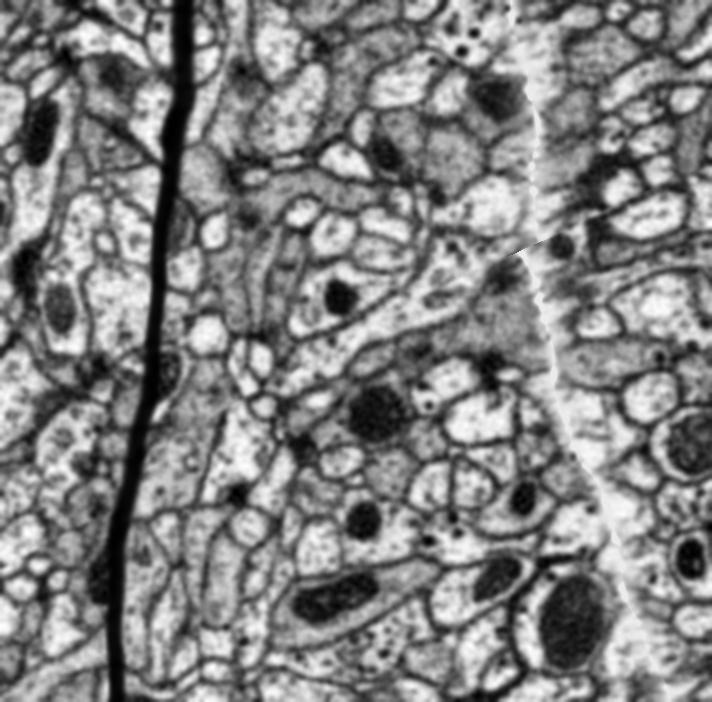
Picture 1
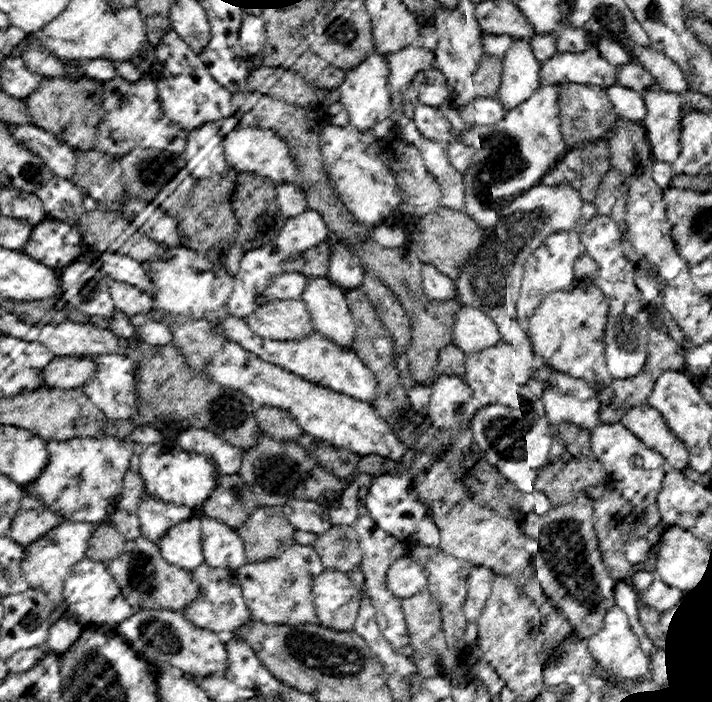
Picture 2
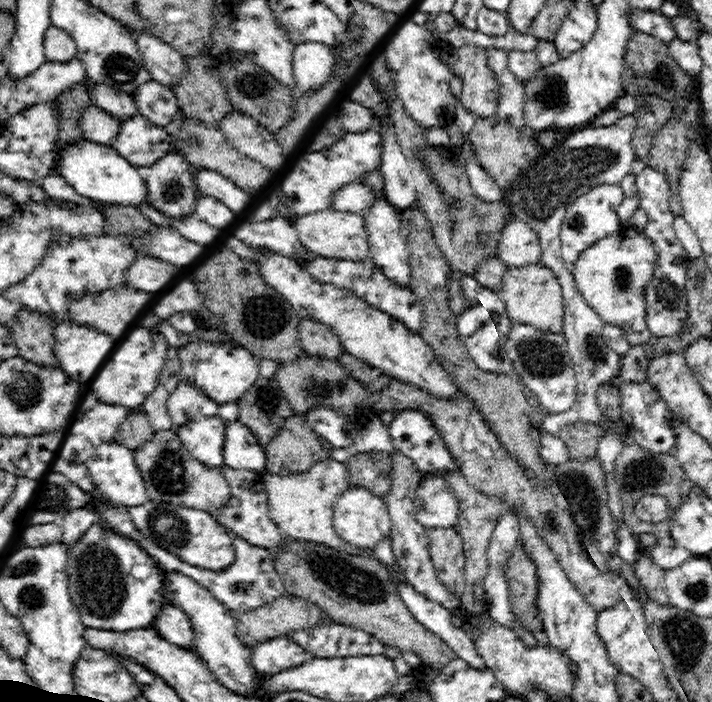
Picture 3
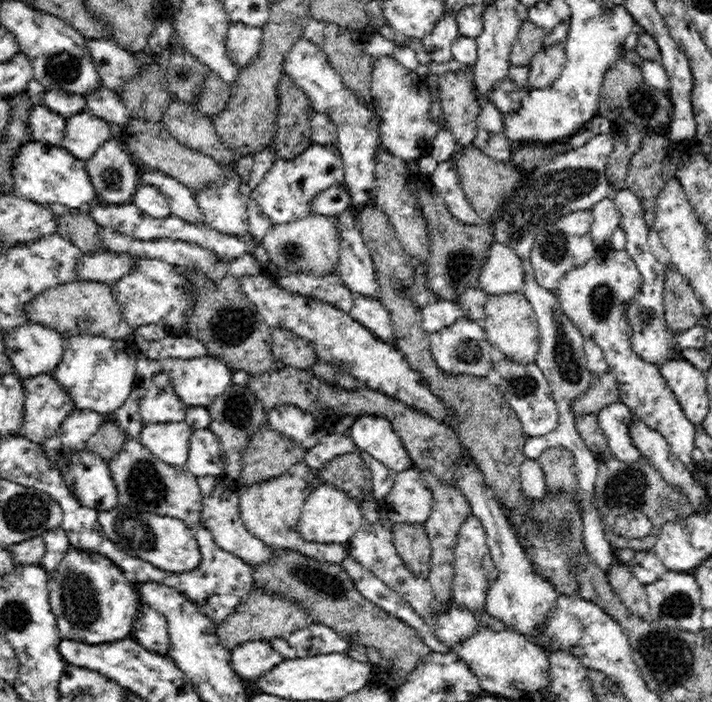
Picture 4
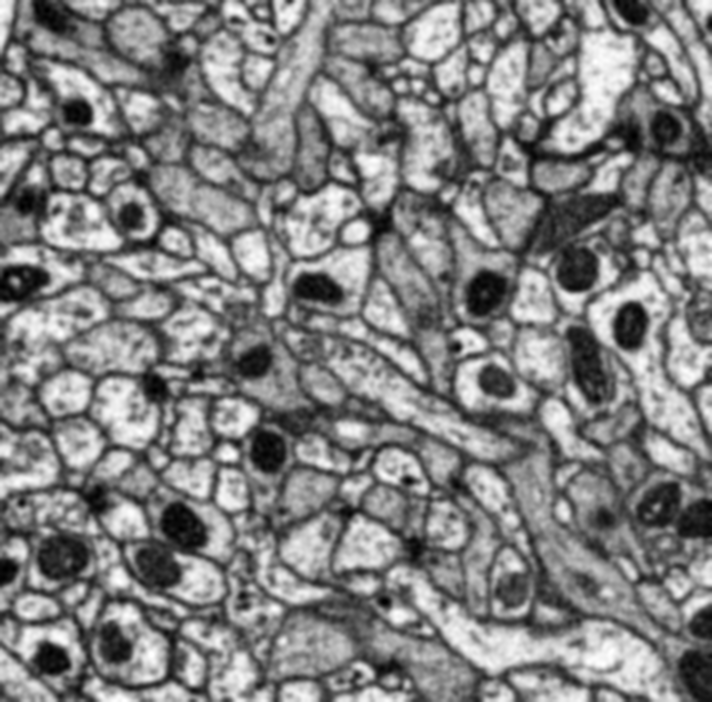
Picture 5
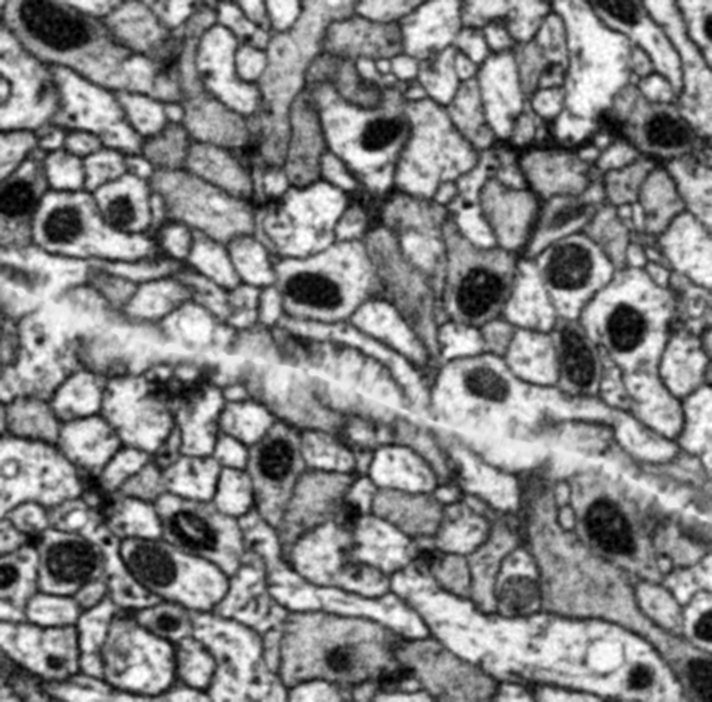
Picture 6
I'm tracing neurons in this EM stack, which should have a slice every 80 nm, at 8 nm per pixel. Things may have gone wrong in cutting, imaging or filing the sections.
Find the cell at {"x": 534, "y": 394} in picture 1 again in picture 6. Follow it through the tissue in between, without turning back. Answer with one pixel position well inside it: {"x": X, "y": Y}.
{"x": 141, "y": 418}

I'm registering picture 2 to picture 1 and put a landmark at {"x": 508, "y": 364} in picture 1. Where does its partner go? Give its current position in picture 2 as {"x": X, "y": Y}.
{"x": 145, "y": 427}

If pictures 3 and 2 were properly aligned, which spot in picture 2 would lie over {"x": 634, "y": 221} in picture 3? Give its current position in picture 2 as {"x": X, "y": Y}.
{"x": 588, "y": 271}

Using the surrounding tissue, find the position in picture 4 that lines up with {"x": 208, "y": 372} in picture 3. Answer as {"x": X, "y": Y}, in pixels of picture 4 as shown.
{"x": 180, "y": 380}

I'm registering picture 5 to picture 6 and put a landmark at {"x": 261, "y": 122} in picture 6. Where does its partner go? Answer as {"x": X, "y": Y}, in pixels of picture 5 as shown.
{"x": 268, "y": 125}

